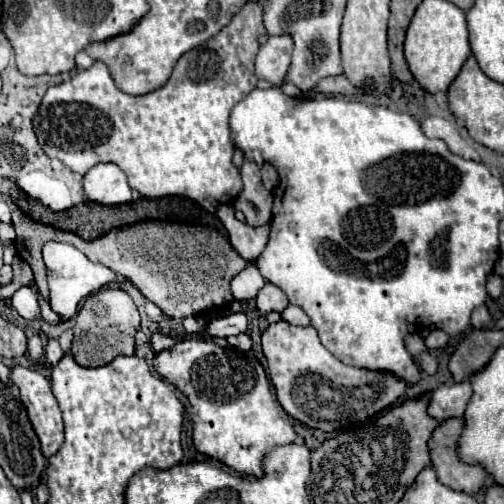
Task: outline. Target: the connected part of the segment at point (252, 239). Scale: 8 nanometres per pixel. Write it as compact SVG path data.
M222 204L218 206L218 218L222 220L224 228L230 234L230 242L236 248L236 252L244 258L244 260L256 260L262 250L268 244L268 234L270 234L270 224L264 226L248 226L242 224L234 218L234 208L232 204Z

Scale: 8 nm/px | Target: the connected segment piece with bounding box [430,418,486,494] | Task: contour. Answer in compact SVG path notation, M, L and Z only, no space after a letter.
M444 420L430 438L432 468L438 480L452 490L476 494L486 480L486 470L480 464L466 464L458 456L458 442L464 430L464 420Z

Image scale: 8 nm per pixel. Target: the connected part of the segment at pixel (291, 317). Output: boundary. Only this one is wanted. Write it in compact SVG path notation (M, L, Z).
M288 306L288 308L282 312L282 320L290 322L290 324L294 324L294 326L308 326L308 324L310 324L308 316L306 316L306 314L302 312L302 308L298 308L298 306Z

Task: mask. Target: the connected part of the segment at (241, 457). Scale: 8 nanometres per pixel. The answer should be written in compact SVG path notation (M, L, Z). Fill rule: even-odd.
M206 338L180 340L172 348L154 356L154 366L162 378L172 382L192 404L192 440L198 452L216 458L232 470L248 476L262 476L262 456L280 444L302 444L304 440L294 432L294 418L284 412L276 396L270 392L270 382L262 364L252 352L242 352L228 344L214 344Z

